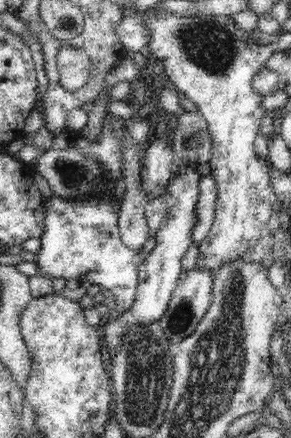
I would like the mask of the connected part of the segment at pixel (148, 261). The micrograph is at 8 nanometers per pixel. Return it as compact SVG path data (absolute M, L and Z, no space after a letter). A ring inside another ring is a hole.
M185 169L177 174L162 196L167 202L167 209L161 228L156 233L156 244L144 257L138 269L138 286L135 303L125 312L105 324L104 345L109 349L110 358L117 355L120 337L123 337L131 327L147 325L159 321L168 311L176 281L182 270L181 259L187 248L193 243L193 227L195 226L195 203L199 197L199 175L197 169Z

